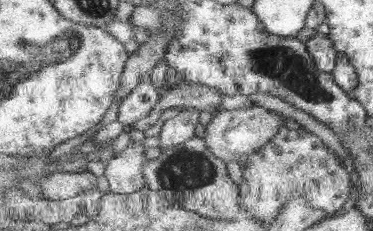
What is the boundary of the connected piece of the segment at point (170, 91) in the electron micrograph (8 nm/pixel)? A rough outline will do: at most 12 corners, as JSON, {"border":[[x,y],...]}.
{"border":[[201,83],[161,91],[149,117],[133,124],[144,132],[171,108],[221,110],[223,94]]}

